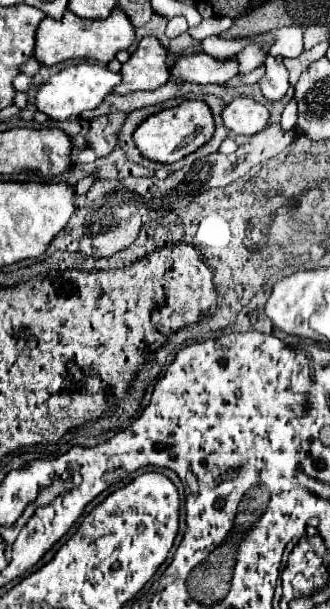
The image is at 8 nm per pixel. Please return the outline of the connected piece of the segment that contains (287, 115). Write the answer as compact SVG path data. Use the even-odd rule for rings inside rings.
M293 96L281 114L281 126L283 126L283 130L289 130L295 126L295 122L297 122L297 100Z

